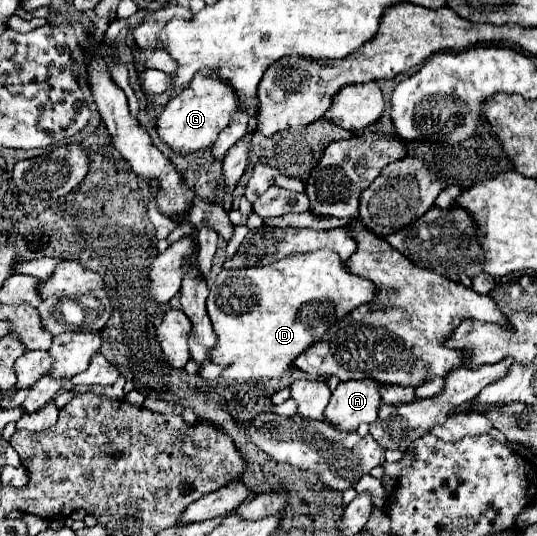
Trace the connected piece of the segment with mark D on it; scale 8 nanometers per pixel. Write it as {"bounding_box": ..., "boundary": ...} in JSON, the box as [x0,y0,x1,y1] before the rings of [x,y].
{"bounding_box":[208,249,378,381],"boundary":[[[318,249],[318,251],[312,251],[312,253],[304,253],[304,255],[292,255],[292,257],[286,257],[282,261],[272,263],[272,265],[266,265],[266,267],[250,267],[250,269],[228,269],[228,271],[222,271],[222,273],[218,273],[218,289],[214,289],[214,291],[218,291],[218,293],[210,293],[210,295],[218,295],[218,299],[208,297],[208,301],[212,301],[212,325],[214,325],[214,331],[218,335],[218,345],[212,349],[210,359],[212,359],[212,363],[218,363],[218,365],[224,365],[226,367],[226,371],[222,373],[222,377],[228,379],[228,381],[234,381],[234,379],[248,381],[248,379],[262,379],[262,377],[280,379],[286,373],[286,369],[290,369],[294,365],[294,359],[300,353],[304,353],[314,343],[322,341],[322,337],[326,335],[326,331],[330,329],[332,323],[336,323],[338,319],[344,319],[350,311],[354,311],[360,305],[370,305],[376,299],[376,293],[378,293],[376,285],[370,279],[358,277],[358,275],[350,273],[346,269],[346,265],[340,261],[340,257],[336,255],[336,251],[330,251],[330,249]]]}

